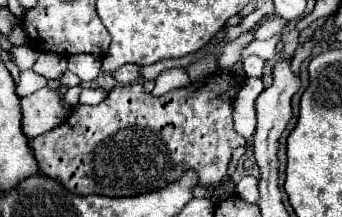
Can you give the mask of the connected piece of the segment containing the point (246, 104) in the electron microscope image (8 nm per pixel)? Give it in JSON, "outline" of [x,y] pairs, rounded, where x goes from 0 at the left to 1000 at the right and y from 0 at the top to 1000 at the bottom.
{"outline":[[[719,359],[708,378],[708,415],[696,415],[684,452],[684,590],[719,645],[749,608],[743,470],[766,415],[772,415],[772,387],[760,359]]]}

